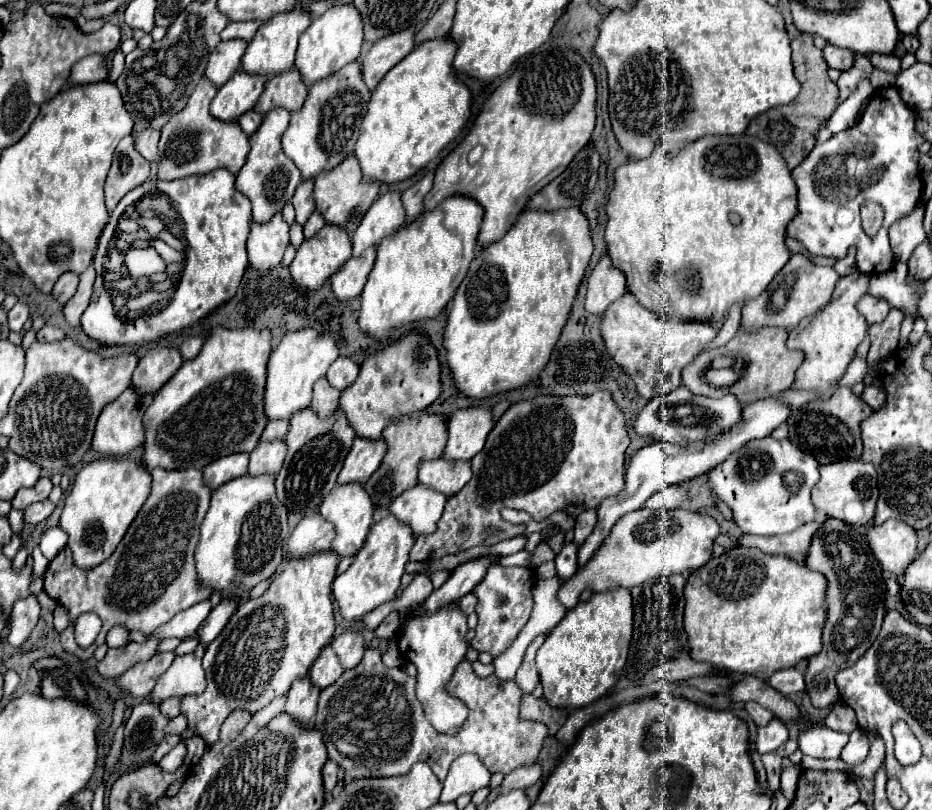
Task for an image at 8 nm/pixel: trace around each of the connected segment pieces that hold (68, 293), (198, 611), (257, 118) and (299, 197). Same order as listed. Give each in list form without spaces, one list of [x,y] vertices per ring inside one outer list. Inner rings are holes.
[[[64,272],[64,274],[58,278],[58,282],[54,284],[52,296],[54,296],[60,304],[66,304],[66,302],[74,296],[76,288],[78,288],[78,276],[72,274],[72,272]]]
[[[210,600],[198,602],[198,604],[190,606],[188,610],[178,612],[178,616],[174,616],[170,622],[166,622],[158,630],[154,630],[154,636],[160,636],[160,638],[180,638],[180,640],[192,638],[192,636],[196,636],[200,624],[208,618],[210,610],[212,610]]]
[[[248,110],[248,112],[244,112],[244,114],[238,118],[240,128],[242,128],[248,136],[256,132],[256,128],[260,126],[260,122],[262,122],[262,114],[258,114],[258,112],[254,112],[254,110]]]
[[[302,180],[300,186],[296,188],[296,194],[292,198],[292,204],[296,208],[296,222],[304,224],[308,220],[308,216],[314,212],[316,202],[314,202],[314,180]]]

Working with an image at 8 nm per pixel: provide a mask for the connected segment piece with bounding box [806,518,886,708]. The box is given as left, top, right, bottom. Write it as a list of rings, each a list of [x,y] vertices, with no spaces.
[[[826,520],[820,528],[820,534],[814,536],[808,566],[818,570],[828,580],[828,620],[824,626],[824,648],[820,654],[808,660],[806,670],[806,692],[814,708],[834,706],[838,698],[838,690],[834,684],[836,672],[852,666],[876,640],[886,608],[884,608],[884,578],[878,560],[874,558],[866,530],[850,528],[840,520]]]

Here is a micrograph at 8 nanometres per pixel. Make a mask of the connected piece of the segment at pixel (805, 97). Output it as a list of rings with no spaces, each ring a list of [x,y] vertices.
[[[802,34],[800,38],[792,40],[792,62],[796,76],[802,82],[802,92],[796,98],[796,102],[792,106],[776,108],[756,116],[752,124],[746,128],[748,136],[770,142],[782,154],[788,170],[794,170],[808,156],[808,152],[814,148],[814,134],[838,106],[838,88],[828,78],[828,66],[822,58],[822,50],[818,50],[812,44],[812,36]]]

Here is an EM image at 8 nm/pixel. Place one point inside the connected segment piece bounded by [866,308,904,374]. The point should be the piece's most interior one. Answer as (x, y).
(884, 337)

